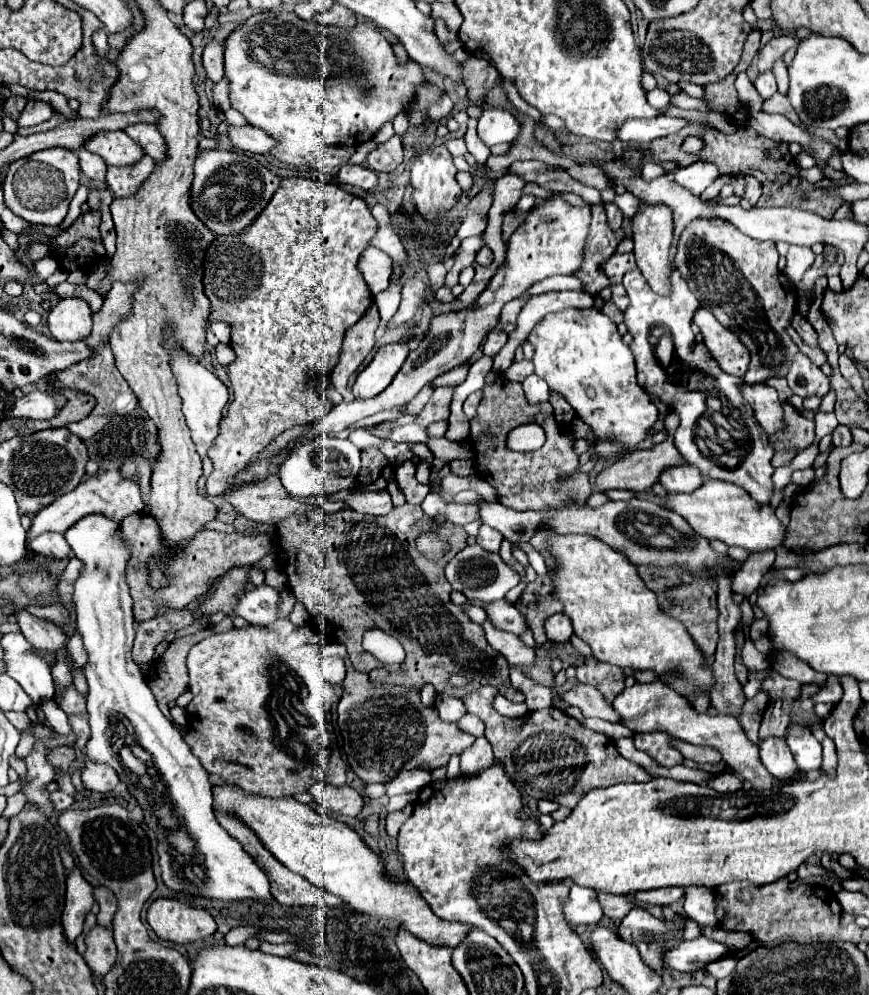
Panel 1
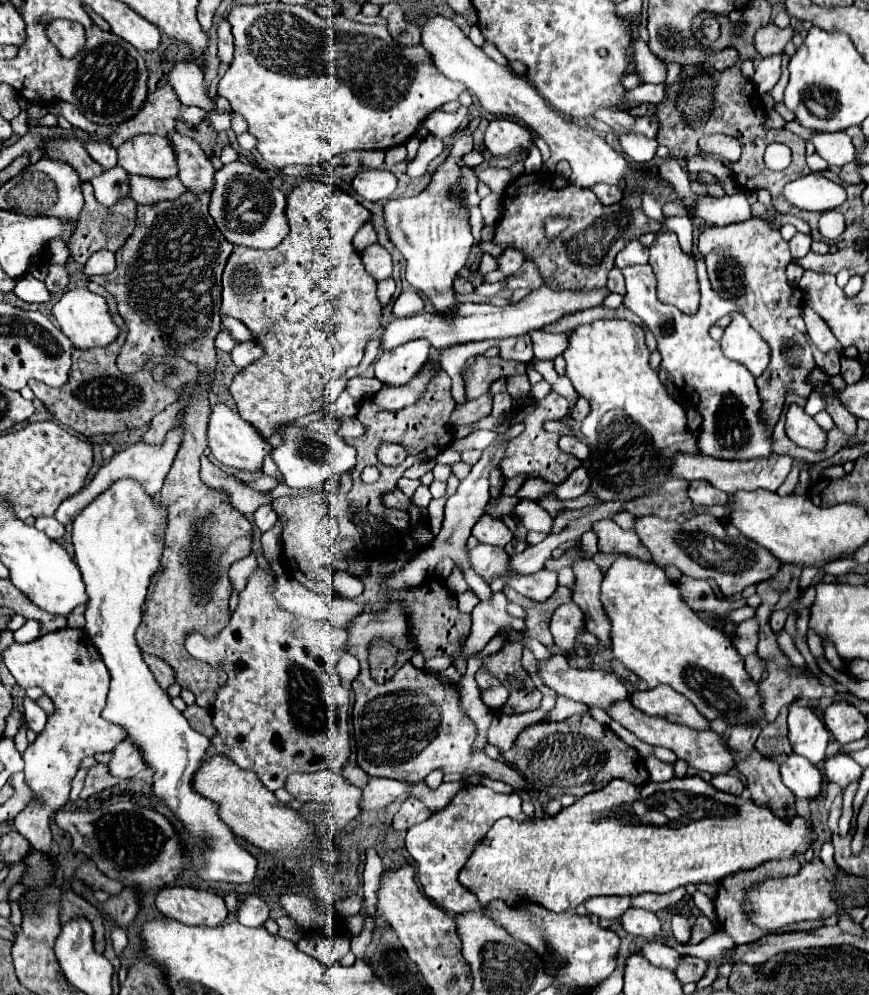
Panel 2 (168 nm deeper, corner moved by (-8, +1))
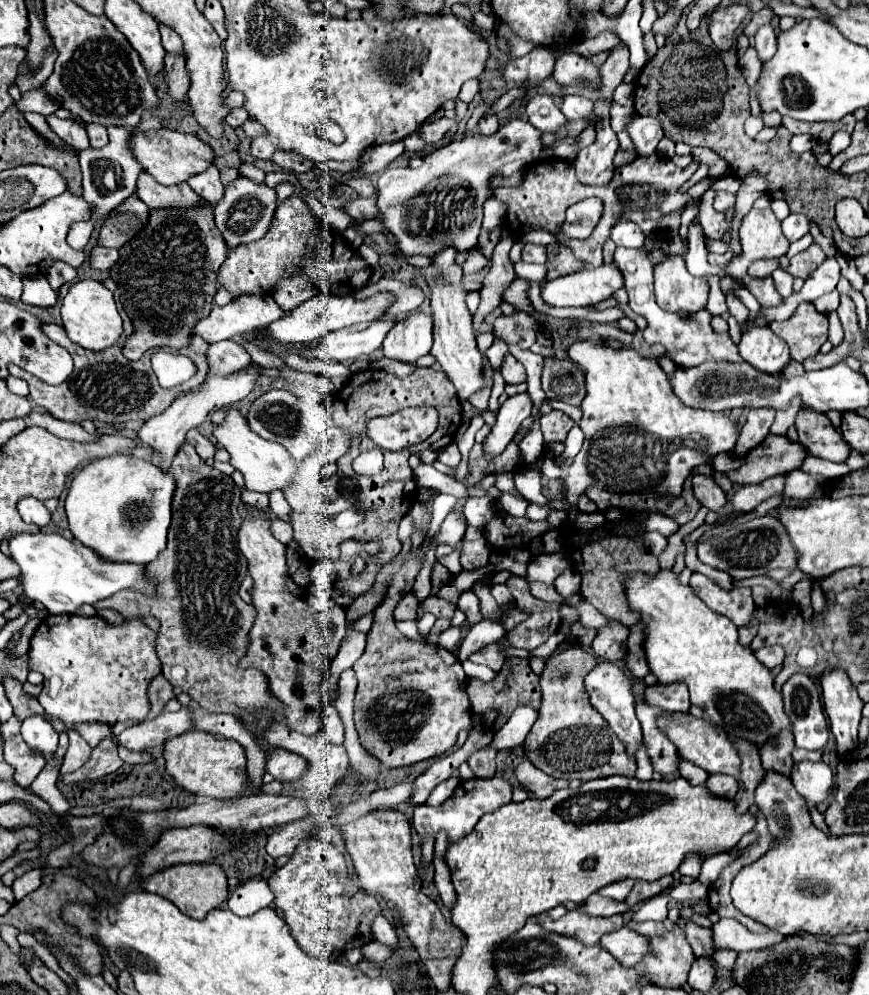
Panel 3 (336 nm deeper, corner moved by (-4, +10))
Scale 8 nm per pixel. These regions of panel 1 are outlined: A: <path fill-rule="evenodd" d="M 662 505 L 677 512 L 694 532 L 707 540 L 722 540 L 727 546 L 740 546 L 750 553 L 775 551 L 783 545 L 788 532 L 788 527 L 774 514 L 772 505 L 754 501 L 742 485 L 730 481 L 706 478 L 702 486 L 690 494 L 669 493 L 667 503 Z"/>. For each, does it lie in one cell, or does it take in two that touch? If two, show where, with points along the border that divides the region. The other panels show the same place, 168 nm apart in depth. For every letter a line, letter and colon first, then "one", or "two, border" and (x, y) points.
A: one

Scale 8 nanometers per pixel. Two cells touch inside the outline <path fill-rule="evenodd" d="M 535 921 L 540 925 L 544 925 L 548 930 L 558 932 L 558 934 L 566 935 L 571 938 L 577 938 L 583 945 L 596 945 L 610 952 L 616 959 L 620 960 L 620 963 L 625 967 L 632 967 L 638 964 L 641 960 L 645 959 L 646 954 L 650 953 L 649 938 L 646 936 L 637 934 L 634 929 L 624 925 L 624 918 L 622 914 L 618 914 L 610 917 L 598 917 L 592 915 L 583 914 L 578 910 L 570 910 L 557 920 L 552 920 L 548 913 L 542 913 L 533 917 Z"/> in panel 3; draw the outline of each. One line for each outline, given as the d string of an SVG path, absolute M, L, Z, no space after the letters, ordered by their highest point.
M570 910L557 920L552 920L548 913L542 913L533 917L540 925L544 925L548 930L558 932L571 938L577 938L583 945L599 944L599 939L604 934L615 932L624 927L622 914L610 917L598 917L583 914L578 910Z
M627 926L604 934L599 939L599 946L620 960L625 967L635 966L650 953L649 938Z

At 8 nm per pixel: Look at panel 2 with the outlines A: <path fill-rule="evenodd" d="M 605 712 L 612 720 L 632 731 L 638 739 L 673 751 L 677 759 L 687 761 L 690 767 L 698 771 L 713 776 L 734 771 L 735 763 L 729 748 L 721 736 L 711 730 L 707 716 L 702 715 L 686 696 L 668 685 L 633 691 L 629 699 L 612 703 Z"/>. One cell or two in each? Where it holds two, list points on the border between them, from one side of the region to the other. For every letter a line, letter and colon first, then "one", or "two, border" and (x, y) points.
A: two, border (629, 699), (639, 710), (651, 716), (666, 718), (696, 730), (710, 730)

